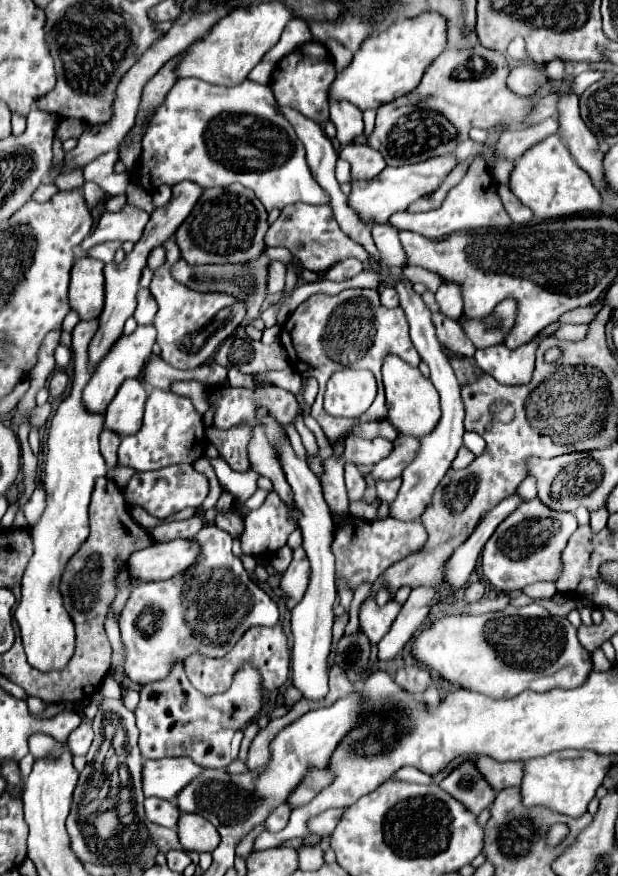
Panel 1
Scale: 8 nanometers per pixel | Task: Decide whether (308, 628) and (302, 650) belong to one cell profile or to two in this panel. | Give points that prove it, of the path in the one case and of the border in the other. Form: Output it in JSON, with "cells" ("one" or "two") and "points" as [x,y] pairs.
{"cells":"one","points":[[307,639]]}

